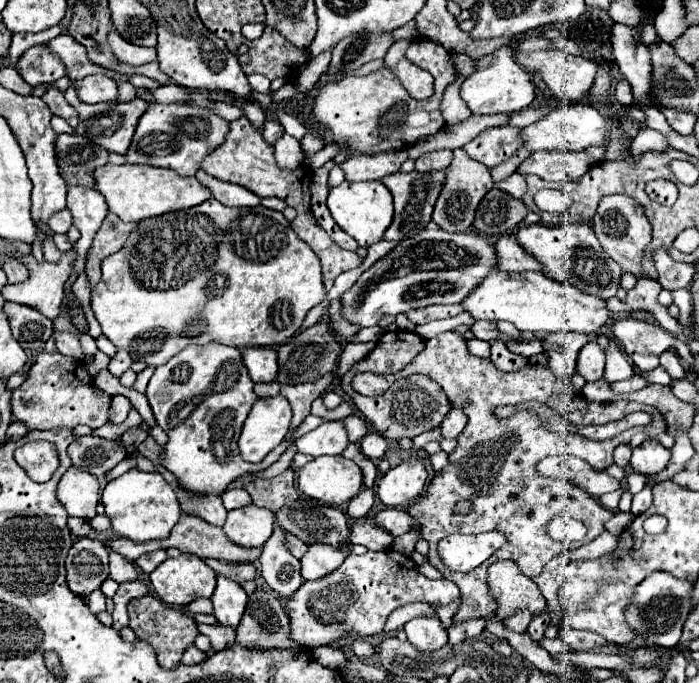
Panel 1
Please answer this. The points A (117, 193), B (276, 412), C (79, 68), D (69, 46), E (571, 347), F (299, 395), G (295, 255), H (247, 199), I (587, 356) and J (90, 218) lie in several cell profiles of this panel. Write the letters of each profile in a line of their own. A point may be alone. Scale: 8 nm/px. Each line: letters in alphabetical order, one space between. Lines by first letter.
A
B
C D
E
F
G
H
I
J

